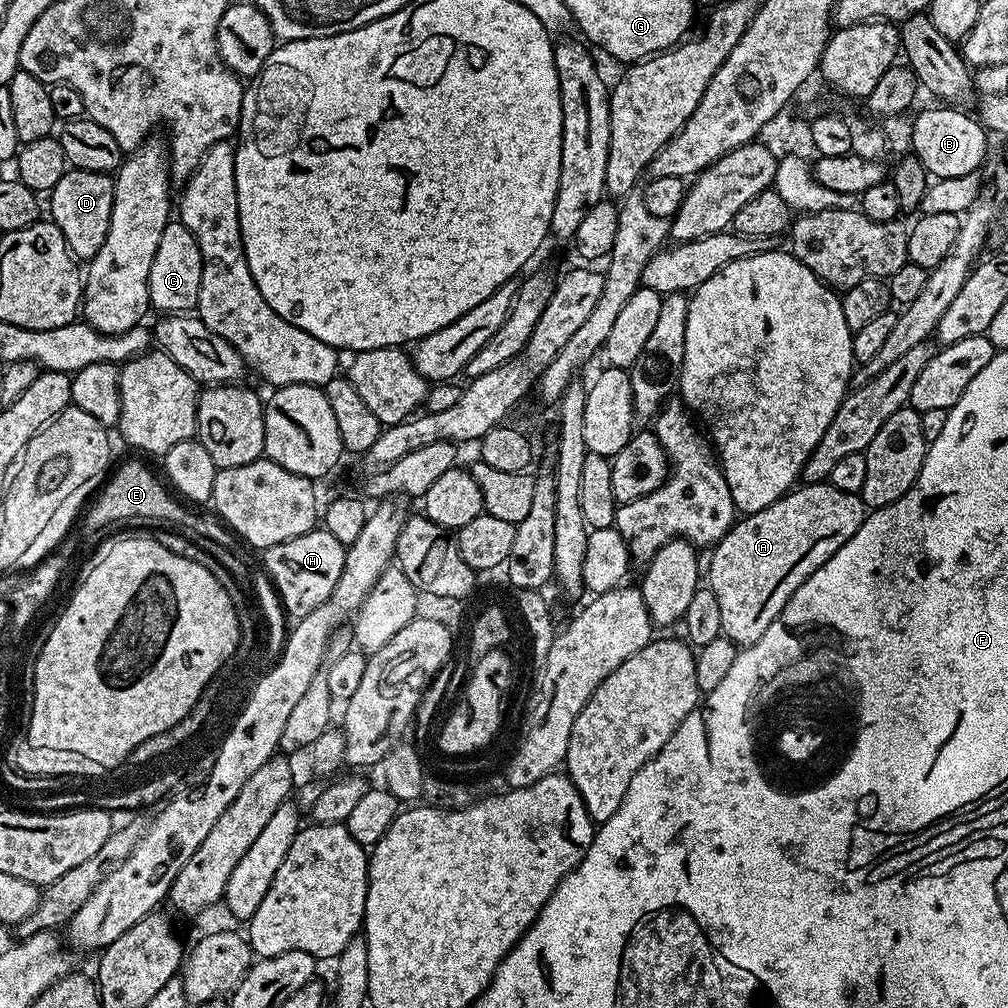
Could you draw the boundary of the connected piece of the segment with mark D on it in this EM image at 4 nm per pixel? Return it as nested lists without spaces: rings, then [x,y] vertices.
[[[72,168],[58,178],[58,186],[50,193],[52,199],[51,223],[62,230],[64,241],[77,261],[87,262],[102,250],[102,242],[106,242],[106,230],[110,226],[110,214],[114,206],[114,180],[107,172],[91,172],[90,170]]]

